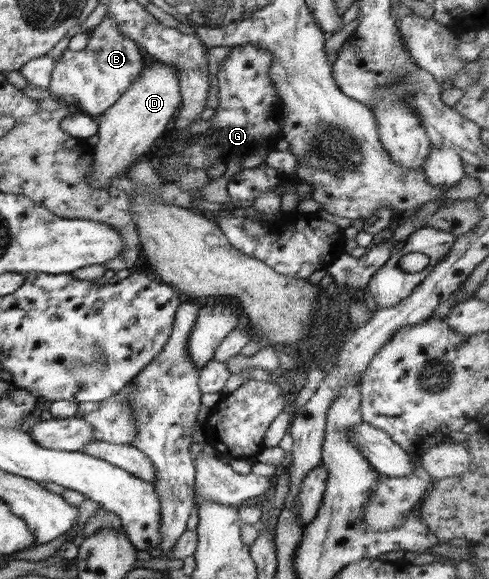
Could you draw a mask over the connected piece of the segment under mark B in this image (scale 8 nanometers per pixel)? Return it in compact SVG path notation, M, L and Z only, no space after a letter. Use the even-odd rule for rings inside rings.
M105 16L88 34L88 45L84 49L66 49L55 62L48 90L58 96L71 94L81 111L98 118L128 90L128 86L142 74L150 59L134 39L124 37L118 23L110 17Z

